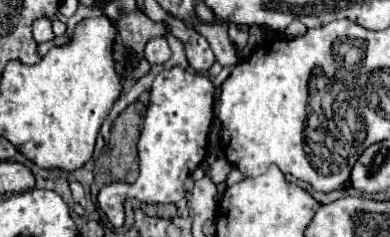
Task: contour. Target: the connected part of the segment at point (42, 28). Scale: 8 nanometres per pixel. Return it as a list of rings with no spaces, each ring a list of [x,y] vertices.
[[[37,19],[33,25],[33,37],[37,43],[45,43],[45,41],[53,41],[55,35],[51,31],[51,21],[49,19]]]

